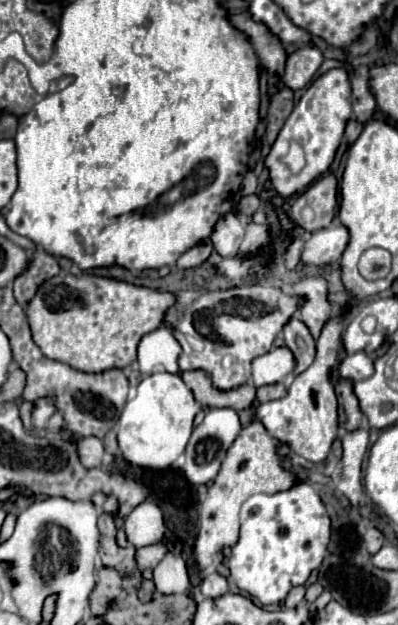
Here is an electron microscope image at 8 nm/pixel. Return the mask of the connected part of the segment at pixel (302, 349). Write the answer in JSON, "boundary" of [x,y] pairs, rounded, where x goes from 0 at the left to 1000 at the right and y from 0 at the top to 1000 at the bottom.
{"boundary":[[[739,504],[724,520],[714,523],[714,549],[719,555],[734,562],[739,574],[744,574],[744,587],[739,597],[759,597],[769,594],[794,568],[794,546],[779,536],[774,523],[759,517],[754,504]]]}

